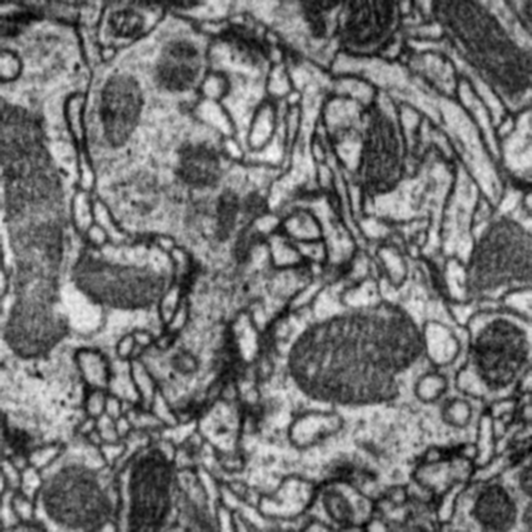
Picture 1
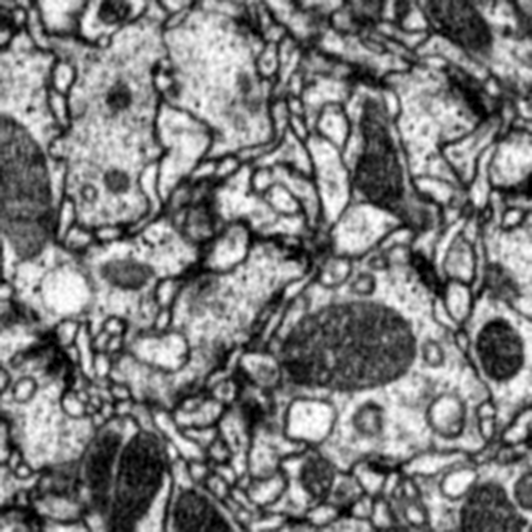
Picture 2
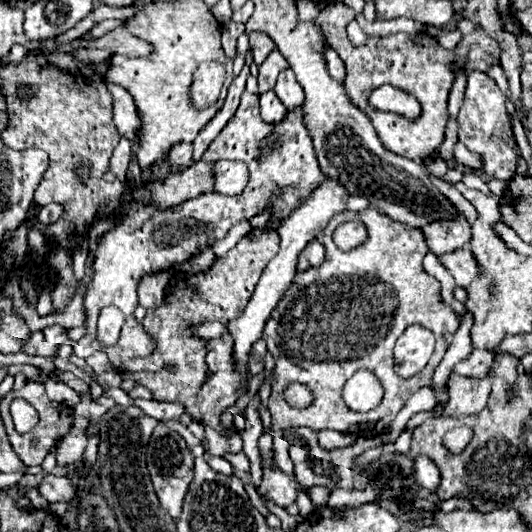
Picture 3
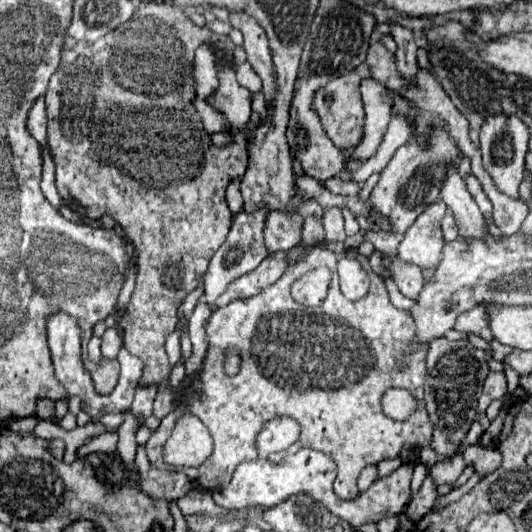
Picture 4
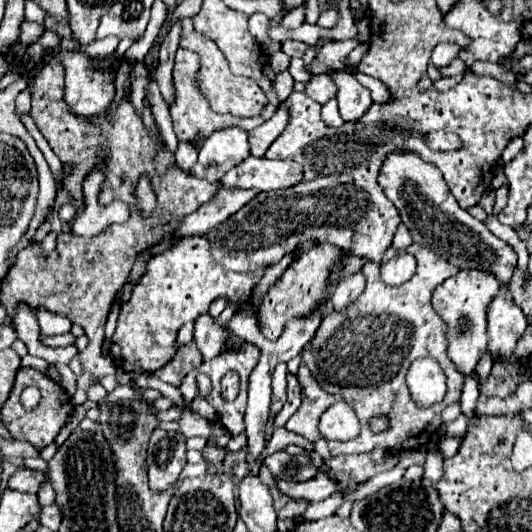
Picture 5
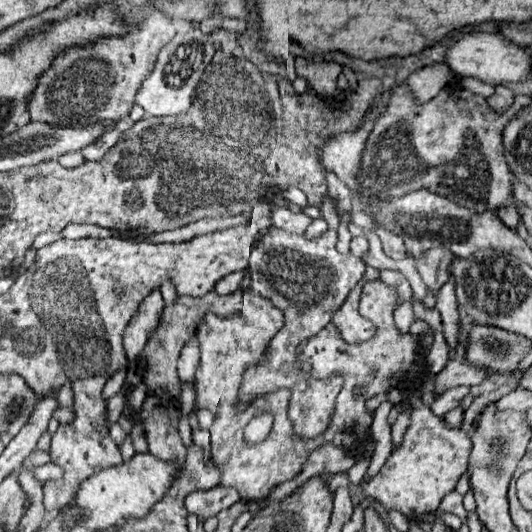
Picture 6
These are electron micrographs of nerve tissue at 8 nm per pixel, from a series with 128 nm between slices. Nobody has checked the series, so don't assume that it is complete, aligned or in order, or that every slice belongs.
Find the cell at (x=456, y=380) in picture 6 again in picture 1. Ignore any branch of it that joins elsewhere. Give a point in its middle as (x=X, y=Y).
(x=530, y=303)

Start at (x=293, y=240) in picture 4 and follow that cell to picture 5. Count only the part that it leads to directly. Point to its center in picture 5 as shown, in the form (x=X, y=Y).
(x=271, y=175)

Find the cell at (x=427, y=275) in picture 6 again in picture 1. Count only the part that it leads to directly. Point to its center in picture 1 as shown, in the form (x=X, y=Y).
(x=456, y=277)

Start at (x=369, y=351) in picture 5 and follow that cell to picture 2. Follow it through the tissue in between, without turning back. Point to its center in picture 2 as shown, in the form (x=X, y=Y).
(x=365, y=351)

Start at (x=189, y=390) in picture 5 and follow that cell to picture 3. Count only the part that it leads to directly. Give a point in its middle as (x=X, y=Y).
(x=223, y=389)

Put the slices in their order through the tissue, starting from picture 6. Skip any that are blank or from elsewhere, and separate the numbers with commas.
6, 4, 1, 2, 3, 5

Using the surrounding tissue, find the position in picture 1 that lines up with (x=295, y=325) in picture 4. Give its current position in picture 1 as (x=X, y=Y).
(x=333, y=331)

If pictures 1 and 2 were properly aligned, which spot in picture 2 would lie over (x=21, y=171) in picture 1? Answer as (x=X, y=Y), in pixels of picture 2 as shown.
(x=11, y=154)

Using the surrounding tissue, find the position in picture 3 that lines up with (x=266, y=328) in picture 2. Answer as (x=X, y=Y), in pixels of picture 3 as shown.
(x=244, y=307)

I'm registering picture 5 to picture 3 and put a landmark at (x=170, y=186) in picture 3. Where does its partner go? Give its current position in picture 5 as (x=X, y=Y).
(x=225, y=188)

